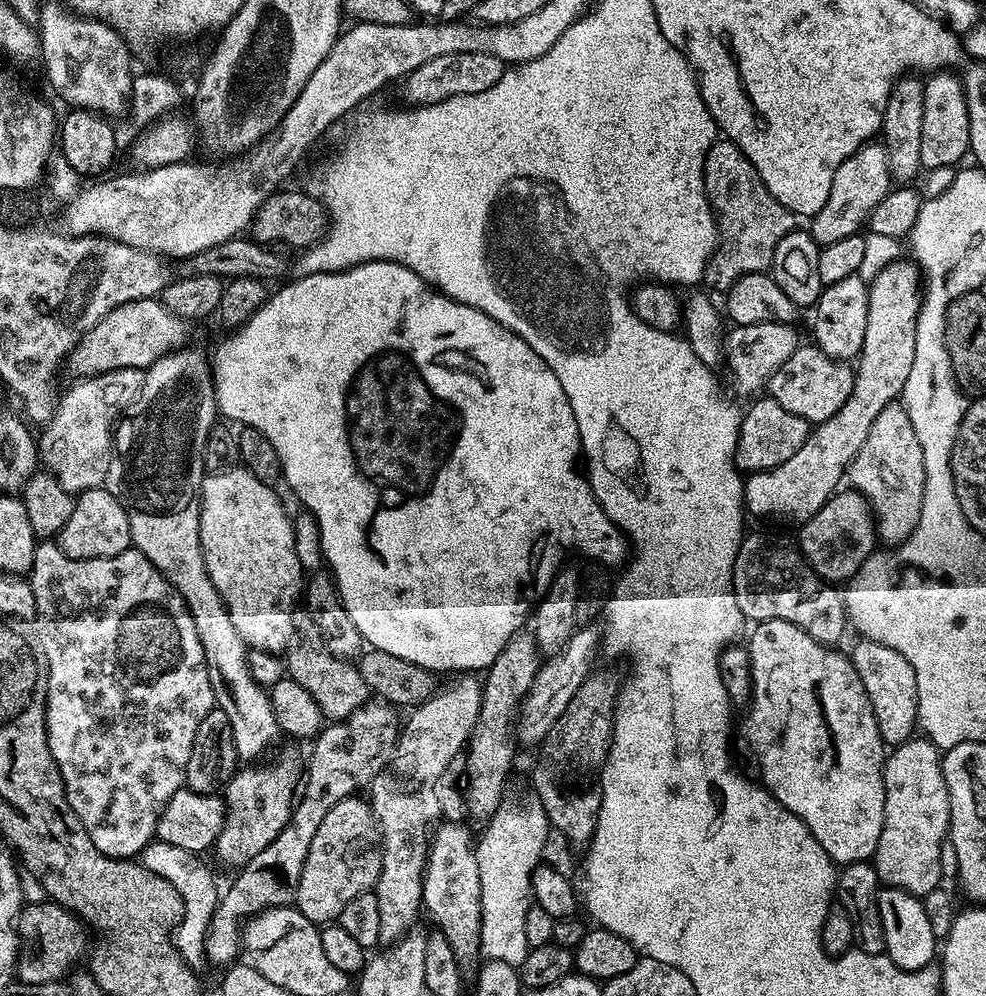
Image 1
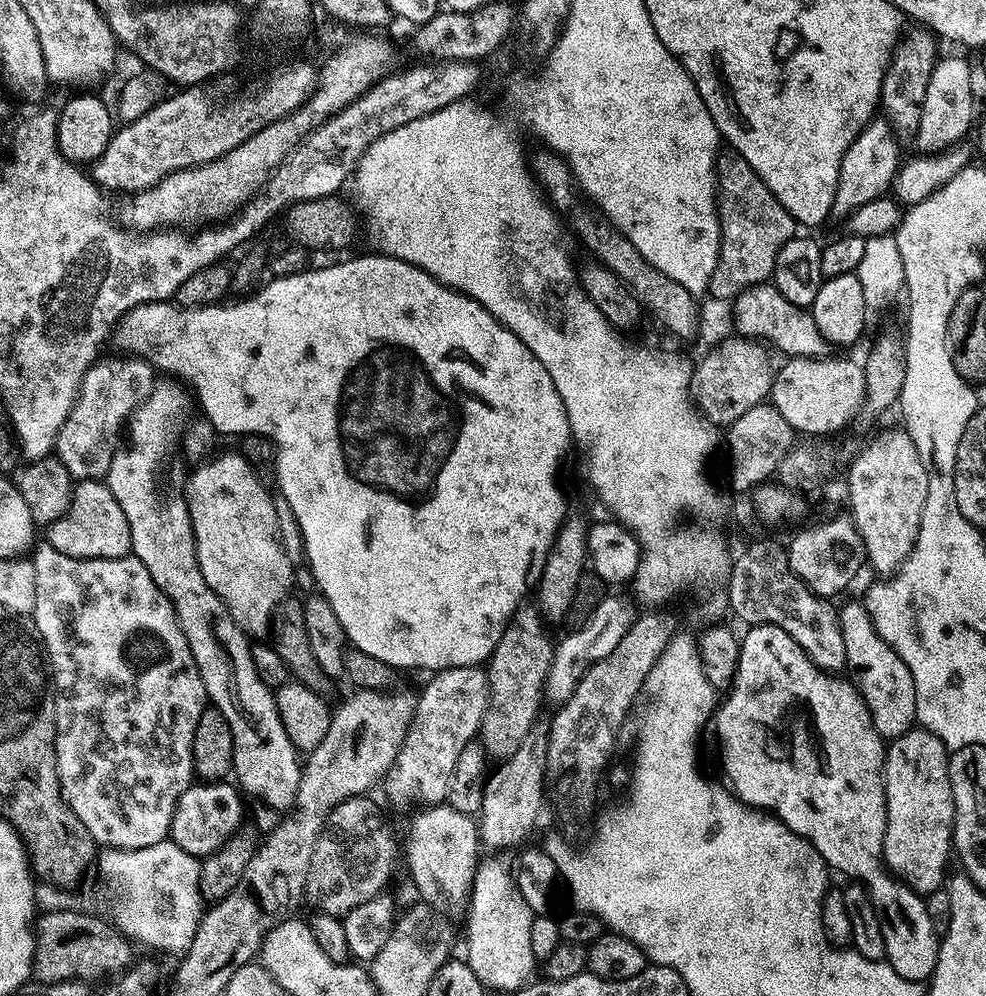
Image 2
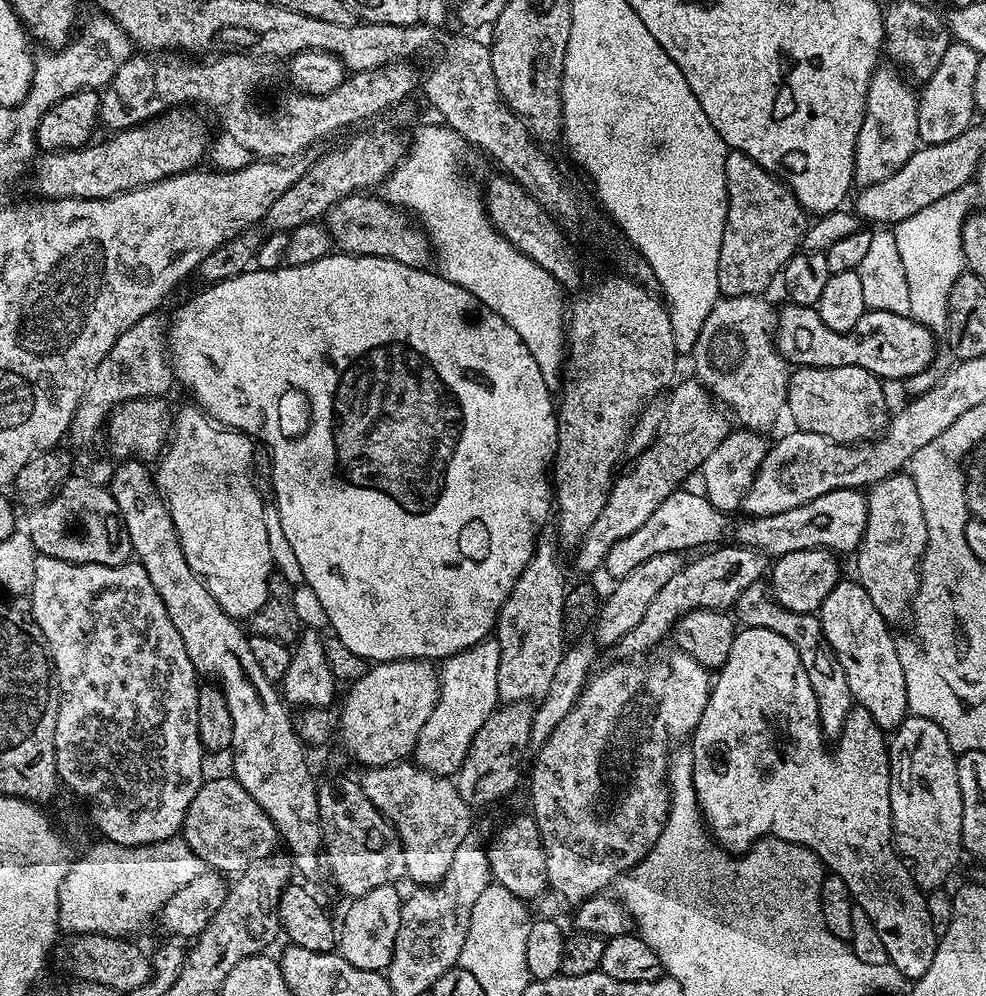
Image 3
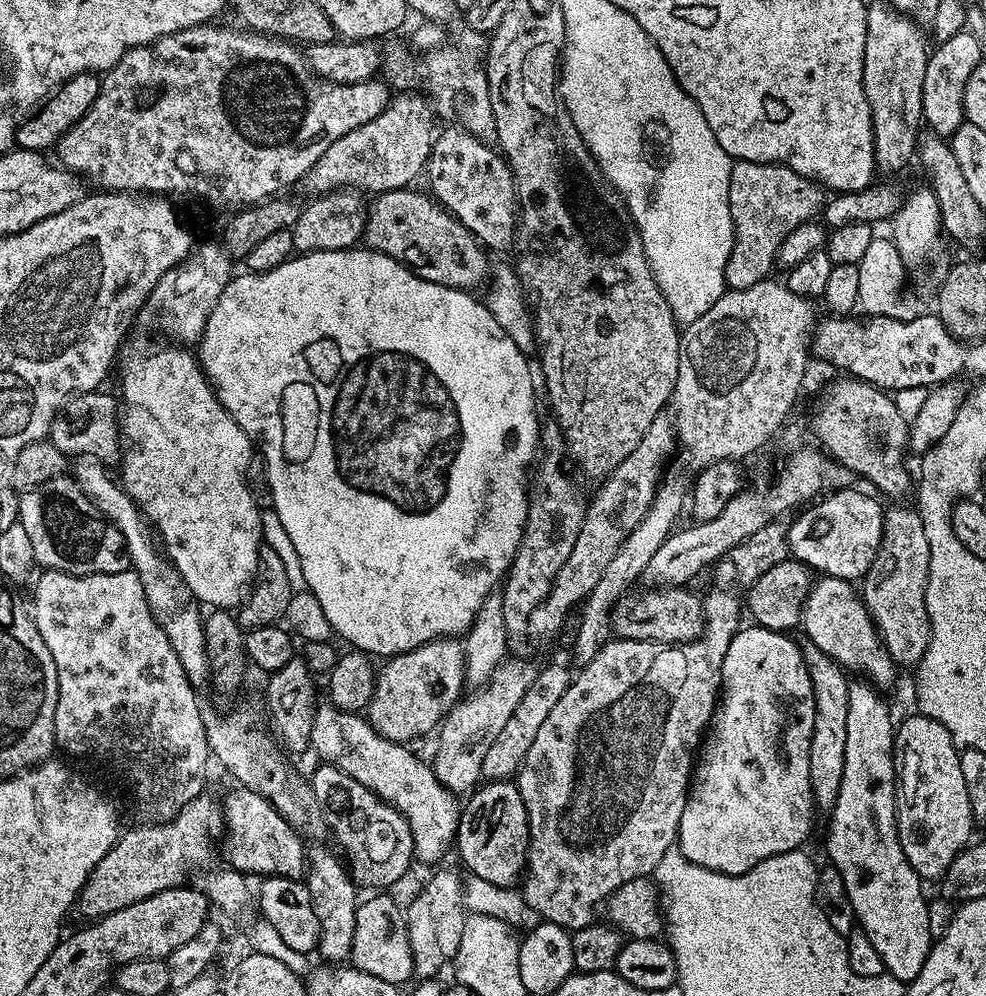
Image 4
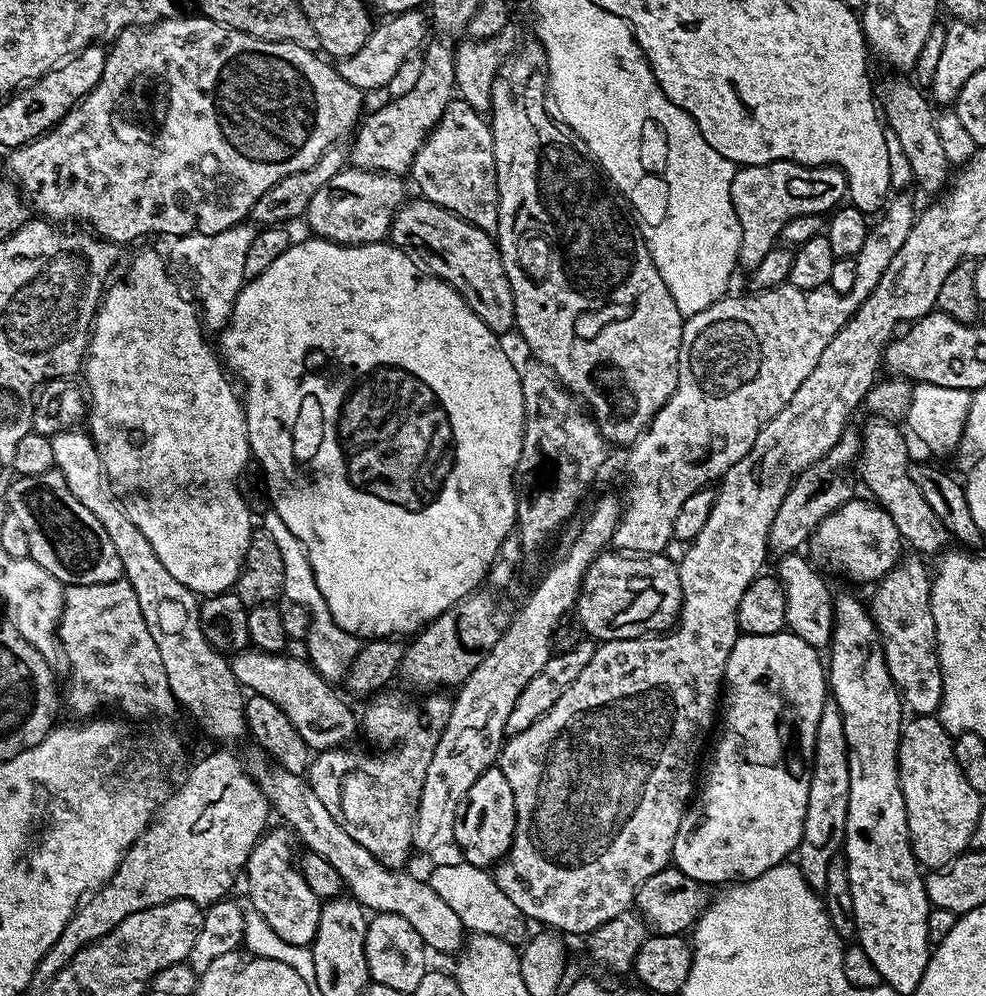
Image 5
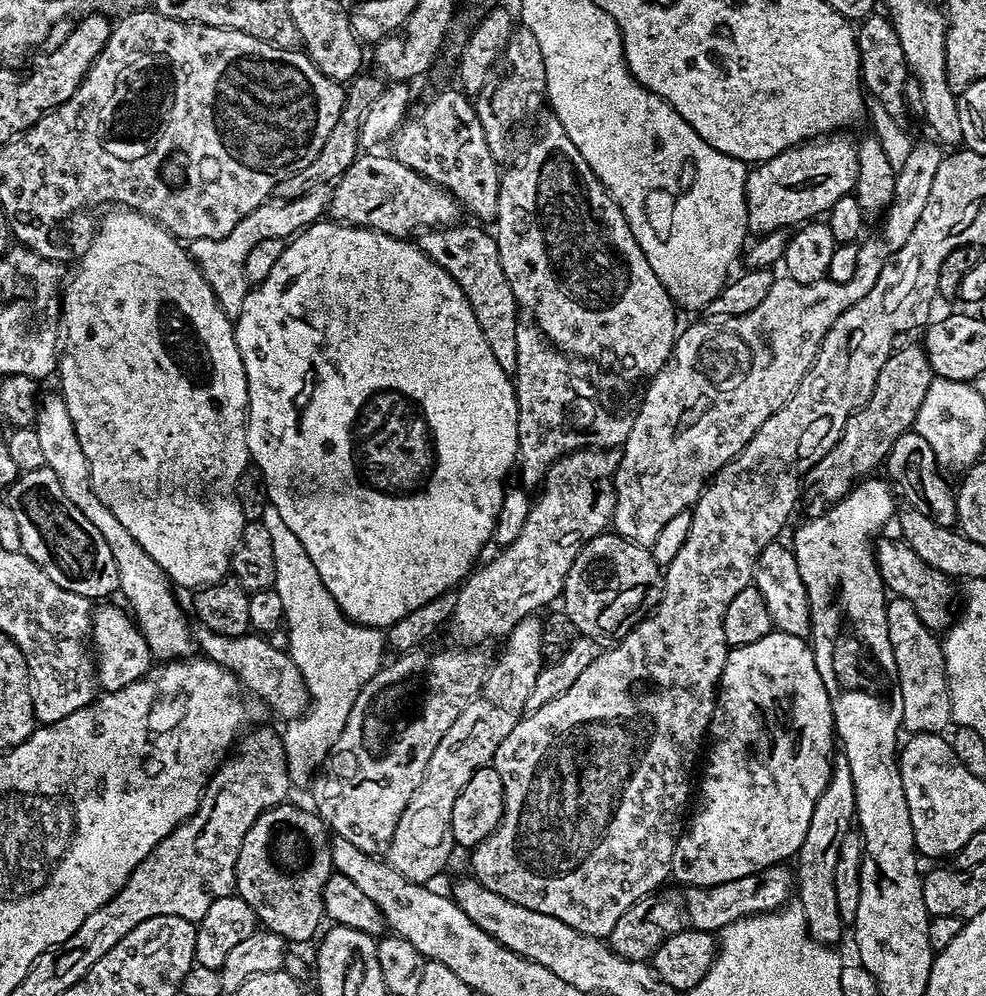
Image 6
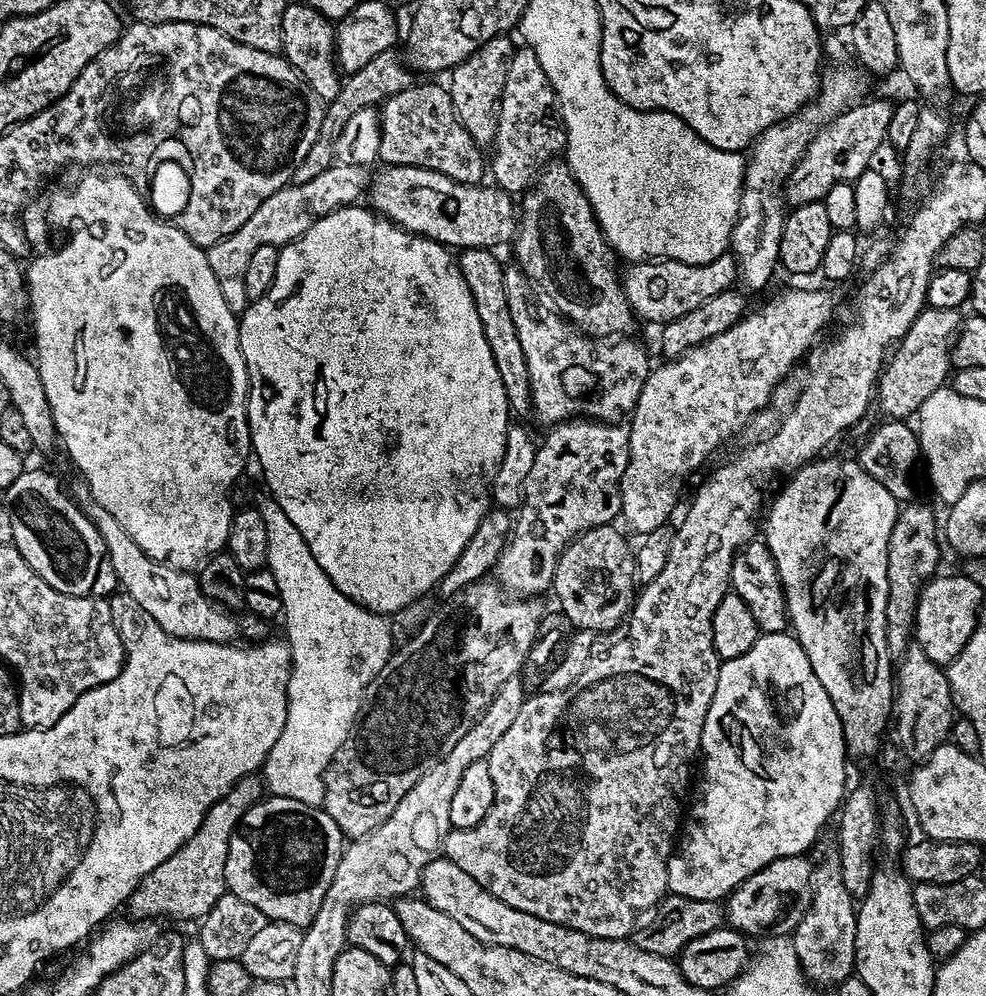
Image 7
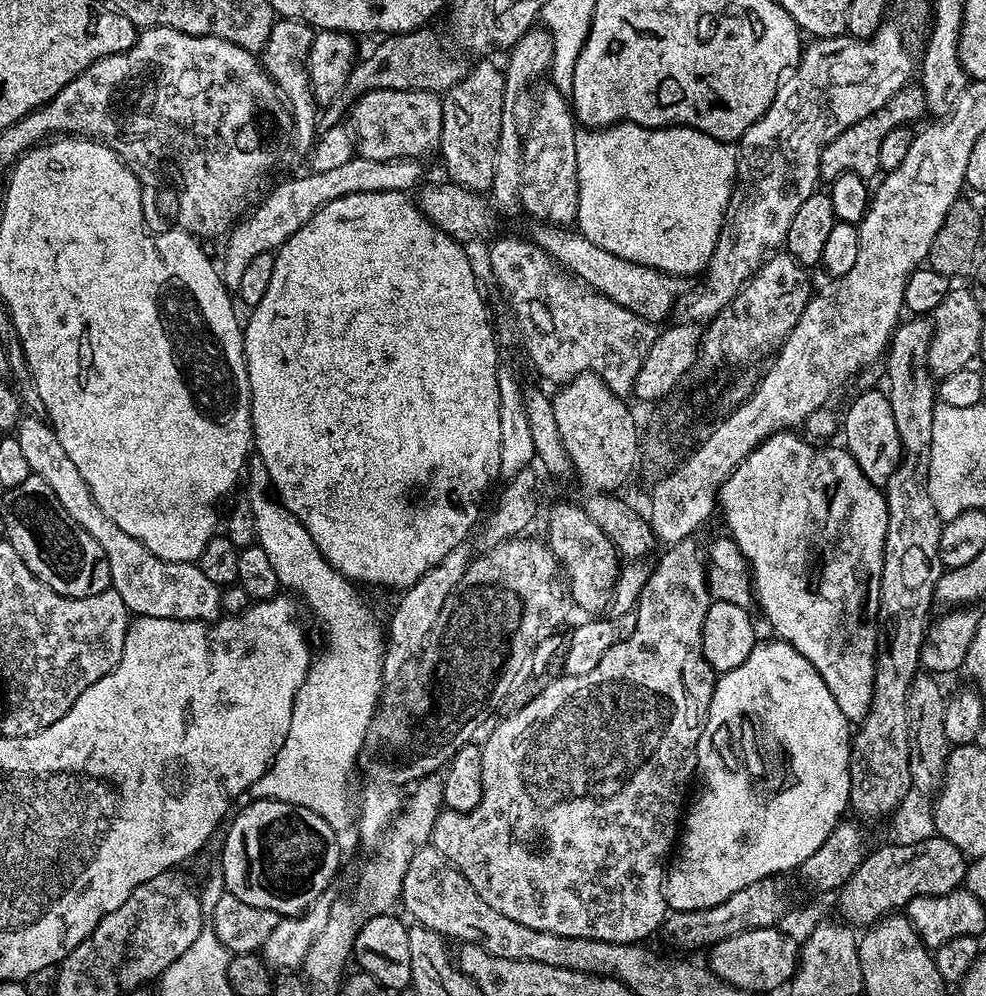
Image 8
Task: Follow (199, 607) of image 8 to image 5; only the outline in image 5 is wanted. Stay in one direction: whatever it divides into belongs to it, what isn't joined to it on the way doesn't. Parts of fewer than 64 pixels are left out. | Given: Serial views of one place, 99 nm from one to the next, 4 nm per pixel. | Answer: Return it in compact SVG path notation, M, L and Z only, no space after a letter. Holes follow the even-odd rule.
M245 650L235 653L231 657L230 663L234 678L240 684L240 687L262 698L270 698L270 702L277 704L286 714L286 718L290 718L294 730L298 730L298 734L302 734L302 738L308 743L309 749L327 750L347 745L349 743L347 740L355 732L358 732L357 713L356 716L352 713L351 706L332 689L335 687L325 680L322 674L316 672L308 660L290 658L287 654L277 652Z

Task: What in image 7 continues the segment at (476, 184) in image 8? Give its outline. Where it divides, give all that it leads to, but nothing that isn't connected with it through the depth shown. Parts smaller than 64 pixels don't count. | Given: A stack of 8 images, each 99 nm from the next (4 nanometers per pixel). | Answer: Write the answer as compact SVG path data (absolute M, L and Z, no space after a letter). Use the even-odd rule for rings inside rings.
M508 34L490 38L490 42L474 50L470 58L466 58L458 67L451 69L452 81L447 81L446 84L462 126L468 131L470 138L474 138L474 142L481 146L491 145L496 138L496 109L500 106L500 95L504 90L508 67L512 61L514 51L512 38Z

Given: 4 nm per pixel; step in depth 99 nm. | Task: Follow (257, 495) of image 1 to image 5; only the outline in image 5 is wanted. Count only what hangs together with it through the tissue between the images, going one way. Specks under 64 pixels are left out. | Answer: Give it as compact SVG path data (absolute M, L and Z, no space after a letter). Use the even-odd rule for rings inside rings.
M138 253L132 260L128 281L125 284L116 284L113 288L111 285L105 291L100 306L96 310L92 335L88 341L88 351L82 365L82 377L84 376L85 382L88 383L86 396L90 401L86 408L86 428L102 458L102 466L105 476L108 477L108 483L120 503L124 505L124 512L130 518L130 522L134 522L134 526L138 526L138 530L142 530L142 534L146 536L146 542L150 542L150 546L154 546L154 554L158 554L158 562L162 562L162 566L166 566L166 570L170 570L170 575L173 578L178 578L178 582L182 582L182 586L195 592L197 597L203 598L235 589L236 579L242 570L242 562L246 558L246 550L250 546L250 538L254 531L254 525L252 525L254 516L248 511L239 485L250 464L244 406L237 389L236 392L232 389L233 381L230 379L213 341L212 344L208 341L211 339L202 327L202 317L197 305L191 299L189 300L180 293L179 286L172 281L172 276L168 273L168 268L158 253Z

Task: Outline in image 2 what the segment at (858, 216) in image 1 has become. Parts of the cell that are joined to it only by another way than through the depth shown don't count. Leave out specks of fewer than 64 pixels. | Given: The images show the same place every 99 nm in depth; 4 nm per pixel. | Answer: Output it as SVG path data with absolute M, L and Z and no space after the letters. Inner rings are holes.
M873 118L868 125L858 134L858 138L846 150L840 167L840 181L832 199L831 215L846 218L858 206L866 206L866 202L877 200L893 187L897 169L902 164L900 158L900 144L895 129L887 119Z

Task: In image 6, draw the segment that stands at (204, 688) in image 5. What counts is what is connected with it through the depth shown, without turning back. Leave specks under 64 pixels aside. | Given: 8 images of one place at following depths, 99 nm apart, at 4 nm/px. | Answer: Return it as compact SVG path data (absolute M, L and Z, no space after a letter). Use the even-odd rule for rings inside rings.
M53 394L39 401L34 427L42 449L44 467L54 470L66 498L70 498L70 502L74 502L74 506L78 506L78 510L90 518L90 523L97 528L98 534L106 538L106 546L110 546L110 554L114 554L114 566L118 566L119 595L128 599L127 607L140 625L140 631L143 632L153 657L164 662L191 657L194 652L193 625L186 612L184 617L184 612L172 593L173 585L158 562L154 562L154 558L150 558L150 554L146 554L146 550L134 542L130 530L126 530L126 526L122 526L122 522L118 522L110 510L106 510L102 498L94 494L90 466L86 462L86 454L82 454L82 446L78 446L78 434L74 434L74 422L70 422L70 410L66 410L63 396Z

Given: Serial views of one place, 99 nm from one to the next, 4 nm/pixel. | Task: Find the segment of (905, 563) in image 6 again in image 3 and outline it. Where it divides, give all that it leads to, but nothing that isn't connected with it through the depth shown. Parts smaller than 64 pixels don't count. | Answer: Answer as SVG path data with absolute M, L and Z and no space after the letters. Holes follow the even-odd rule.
M855 488L830 490L830 494L822 494L814 498L814 502L806 502L802 506L794 506L794 510L782 510L782 514L773 516L753 516L744 518L741 524L732 525L733 517L727 512L719 512L707 496L696 492L677 490L646 518L640 528L640 544L642 556L636 556L636 566L642 566L646 558L654 558L654 554L667 552L687 553L687 548L704 550L709 546L728 542L733 536L737 545L755 548L772 558L790 554L794 550L807 548L827 548L837 554L855 553L860 547L860 539L868 517L868 502L863 491Z

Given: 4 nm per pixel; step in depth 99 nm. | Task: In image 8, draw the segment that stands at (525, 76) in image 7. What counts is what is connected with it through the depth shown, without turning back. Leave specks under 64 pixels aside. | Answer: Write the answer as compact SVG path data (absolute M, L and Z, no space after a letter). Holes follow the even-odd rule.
M555 86L547 87L541 90L536 109L532 112L532 121L526 124L524 132L520 208L528 211L533 221L568 226L575 221L578 206L578 121L569 97Z

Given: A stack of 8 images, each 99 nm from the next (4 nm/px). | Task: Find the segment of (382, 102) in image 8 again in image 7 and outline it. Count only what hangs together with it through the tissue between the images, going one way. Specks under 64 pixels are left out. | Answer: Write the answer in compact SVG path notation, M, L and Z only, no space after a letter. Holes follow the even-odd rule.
M413 83L412 87L394 94L385 100L378 112L380 126L379 159L385 165L401 164L402 166L418 166L438 170L446 174L446 178L454 178L463 184L479 184L486 176L486 156L483 156L481 145L470 138L470 134L462 126L458 114L454 110L454 102L450 98L447 87L441 84Z

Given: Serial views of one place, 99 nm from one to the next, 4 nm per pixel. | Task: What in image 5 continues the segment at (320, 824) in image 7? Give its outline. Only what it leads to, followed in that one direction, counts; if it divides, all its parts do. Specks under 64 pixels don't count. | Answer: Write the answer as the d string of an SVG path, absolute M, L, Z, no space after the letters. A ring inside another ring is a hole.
M279 826L280 828L273 827L271 830L265 831L264 835L261 836L260 840L254 847L252 847L252 853L250 854L250 858L248 859L248 866L246 869L246 880L248 876L248 896L250 899L250 906L254 911L262 916L270 924L271 930L274 930L278 937L284 939L286 942L293 944L294 946L304 946L311 945L312 939L316 937L316 931L318 930L318 918L320 917L320 905L321 901L314 894L314 890L310 890L310 886L306 886L306 878L302 878L302 874L300 873L300 869L298 867L297 861L294 859L294 852L292 856L292 840L294 844L294 836L291 831L287 827Z

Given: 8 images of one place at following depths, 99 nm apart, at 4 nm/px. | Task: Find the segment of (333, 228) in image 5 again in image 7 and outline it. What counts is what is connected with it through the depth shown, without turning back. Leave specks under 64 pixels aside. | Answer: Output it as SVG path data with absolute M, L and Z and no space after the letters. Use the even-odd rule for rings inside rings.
M390 164L381 169L377 176L375 173L374 179L368 185L367 203L373 212L379 212L387 220L392 220L405 232L410 232L414 236L425 236L452 250L466 248L496 250L499 249L499 244L504 244L507 240L509 243L516 235L518 208L513 197L502 188L495 186L484 188L483 183L463 184L454 178L446 178L446 174L442 174L438 170L419 168L418 166Z

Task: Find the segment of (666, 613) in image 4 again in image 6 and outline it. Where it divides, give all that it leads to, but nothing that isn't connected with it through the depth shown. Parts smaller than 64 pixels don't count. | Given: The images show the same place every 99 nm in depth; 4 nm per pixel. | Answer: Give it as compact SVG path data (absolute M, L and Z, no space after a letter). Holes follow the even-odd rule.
M605 530L593 540L585 540L562 593L564 612L580 636L619 638L631 632L659 604L664 595L661 564L652 557L651 547L635 544Z

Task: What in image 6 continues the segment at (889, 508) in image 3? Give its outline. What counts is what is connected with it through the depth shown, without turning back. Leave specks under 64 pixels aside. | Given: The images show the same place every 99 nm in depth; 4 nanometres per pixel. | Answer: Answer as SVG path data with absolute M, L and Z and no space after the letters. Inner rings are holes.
M899 598L889 599L886 610L886 626L890 634L890 646L894 650L894 666L898 670L898 686L902 690L903 731L908 734L917 732L943 733L945 731L943 728L947 724L951 725L953 718L941 637L928 628L926 622L922 622L918 610L914 608L911 602Z

